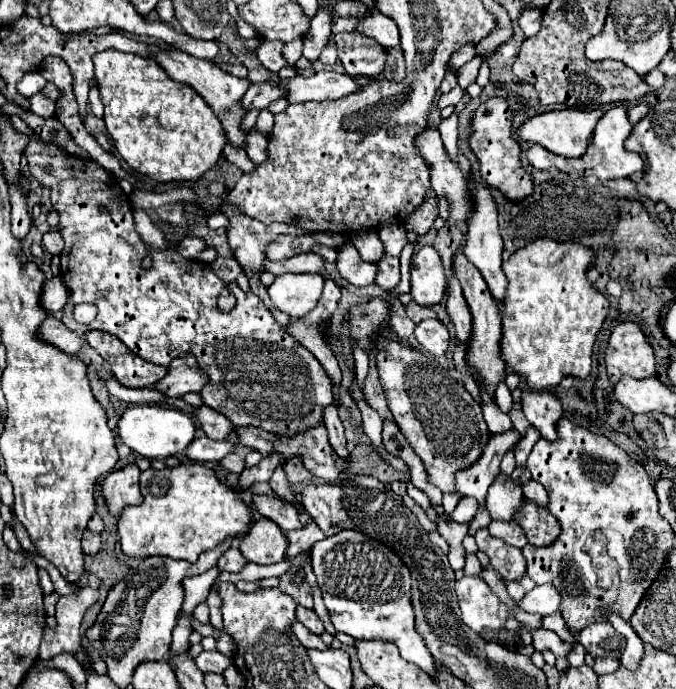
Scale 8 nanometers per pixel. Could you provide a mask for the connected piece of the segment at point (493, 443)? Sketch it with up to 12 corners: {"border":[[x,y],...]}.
{"border":[[517,431],[493,435],[471,467],[455,473],[455,493],[441,505],[463,497],[483,503],[499,475],[501,457],[519,439]]}

